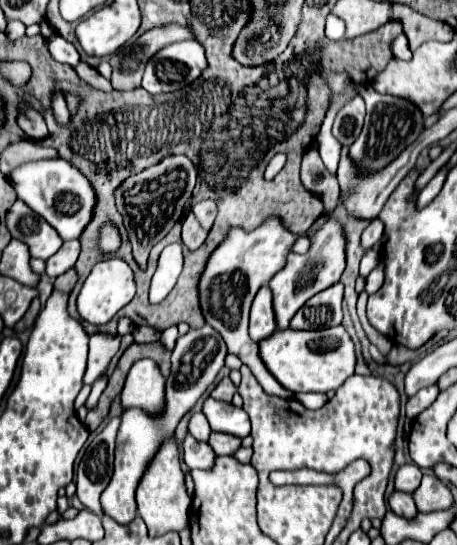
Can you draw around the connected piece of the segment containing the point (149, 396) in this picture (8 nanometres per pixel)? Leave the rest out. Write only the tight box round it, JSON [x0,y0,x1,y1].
[120,360,164,416]

